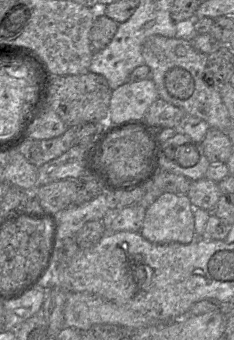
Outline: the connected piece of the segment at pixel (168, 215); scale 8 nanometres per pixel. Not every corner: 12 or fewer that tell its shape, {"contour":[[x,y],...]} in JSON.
{"contour":[[163,192],[140,234],[156,244],[197,239],[187,194]]}

